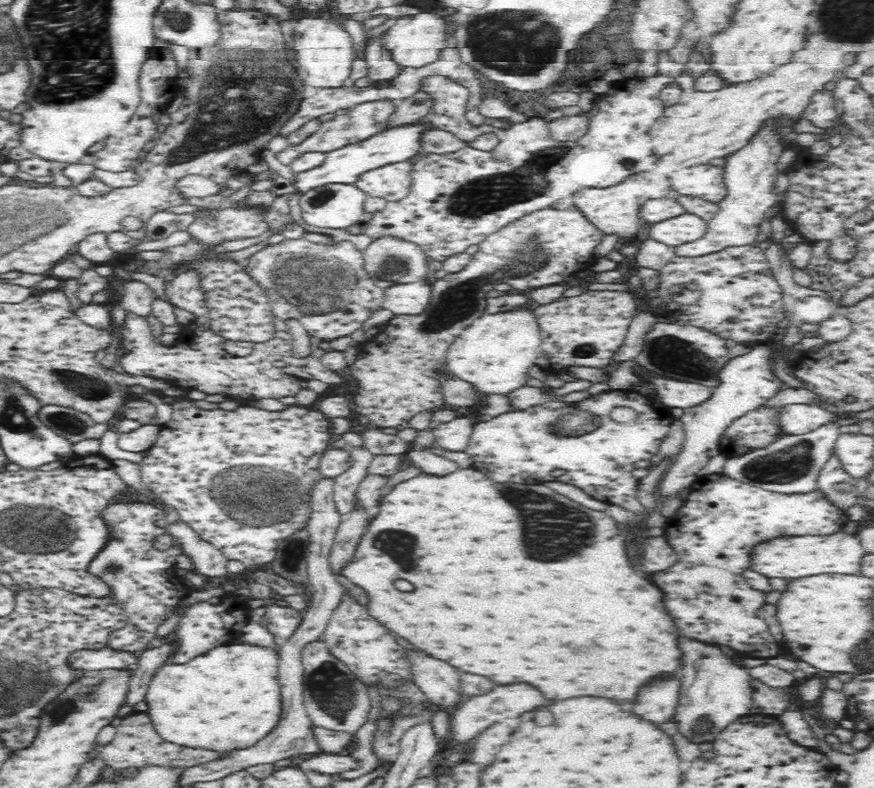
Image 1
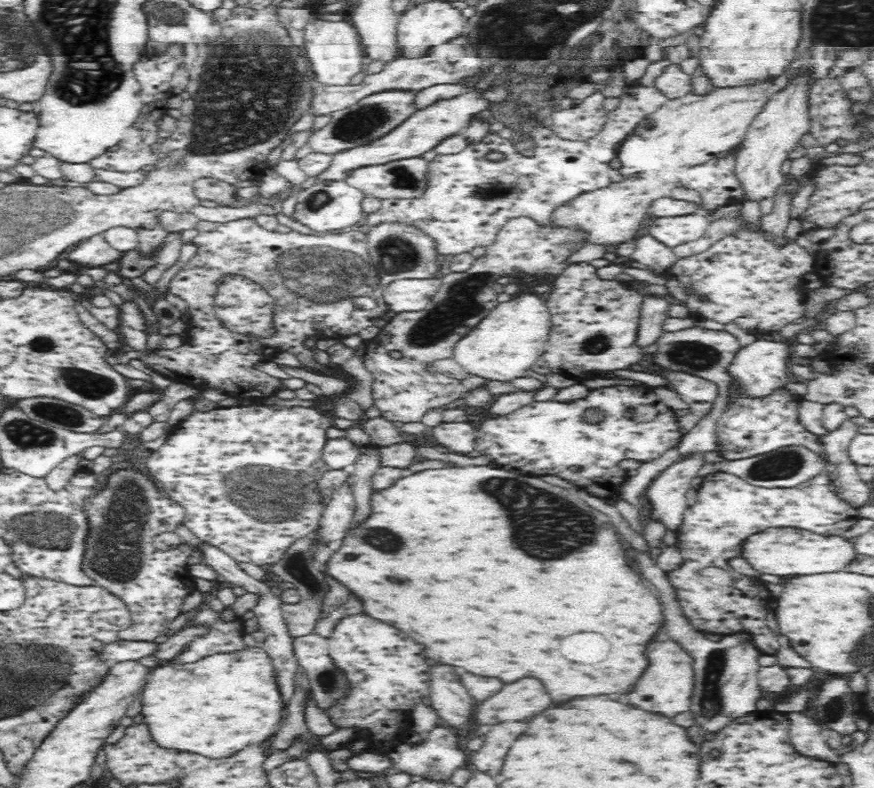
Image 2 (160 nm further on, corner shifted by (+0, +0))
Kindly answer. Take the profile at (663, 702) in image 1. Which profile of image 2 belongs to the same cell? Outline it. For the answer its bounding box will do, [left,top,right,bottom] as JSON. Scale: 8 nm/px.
[630,642,693,718]

